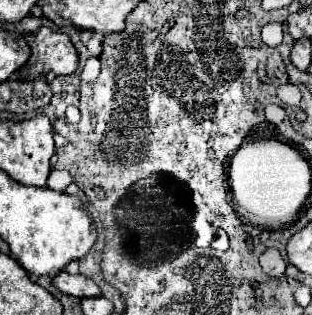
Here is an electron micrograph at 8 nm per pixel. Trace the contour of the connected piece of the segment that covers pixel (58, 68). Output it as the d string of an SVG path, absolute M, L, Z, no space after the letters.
M40 27L34 35L28 37L30 59L16 71L18 79L34 79L36 75L56 73L70 75L78 67L78 53L70 43L68 35L54 31L50 27Z

